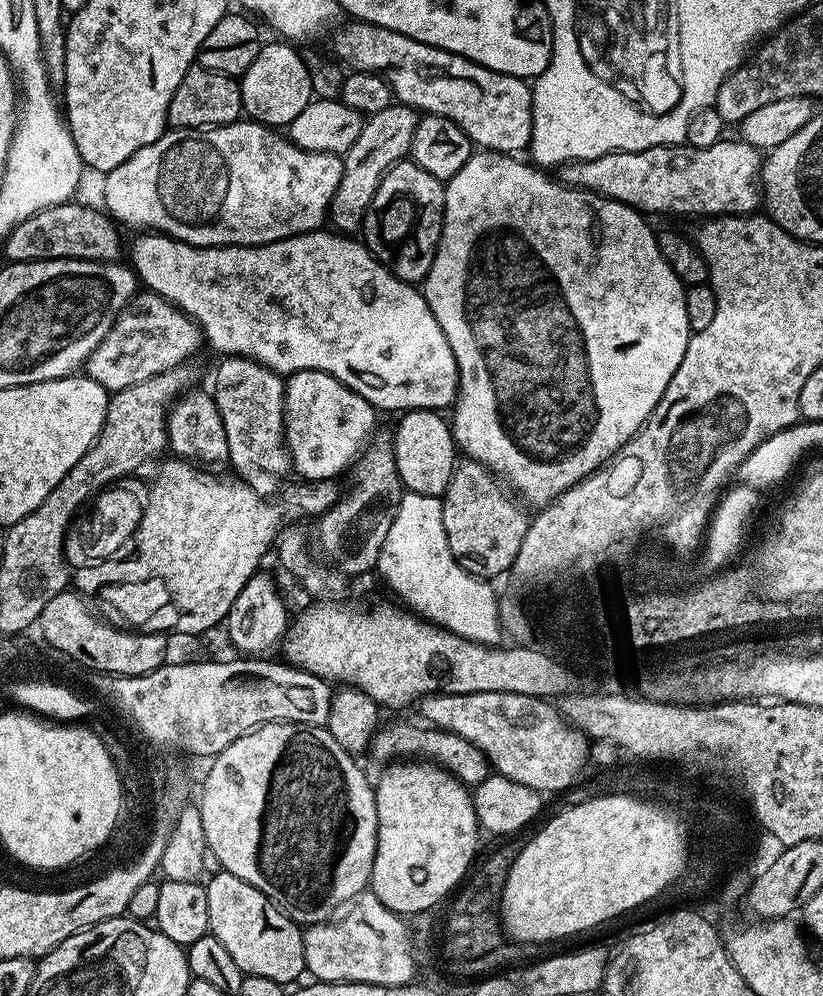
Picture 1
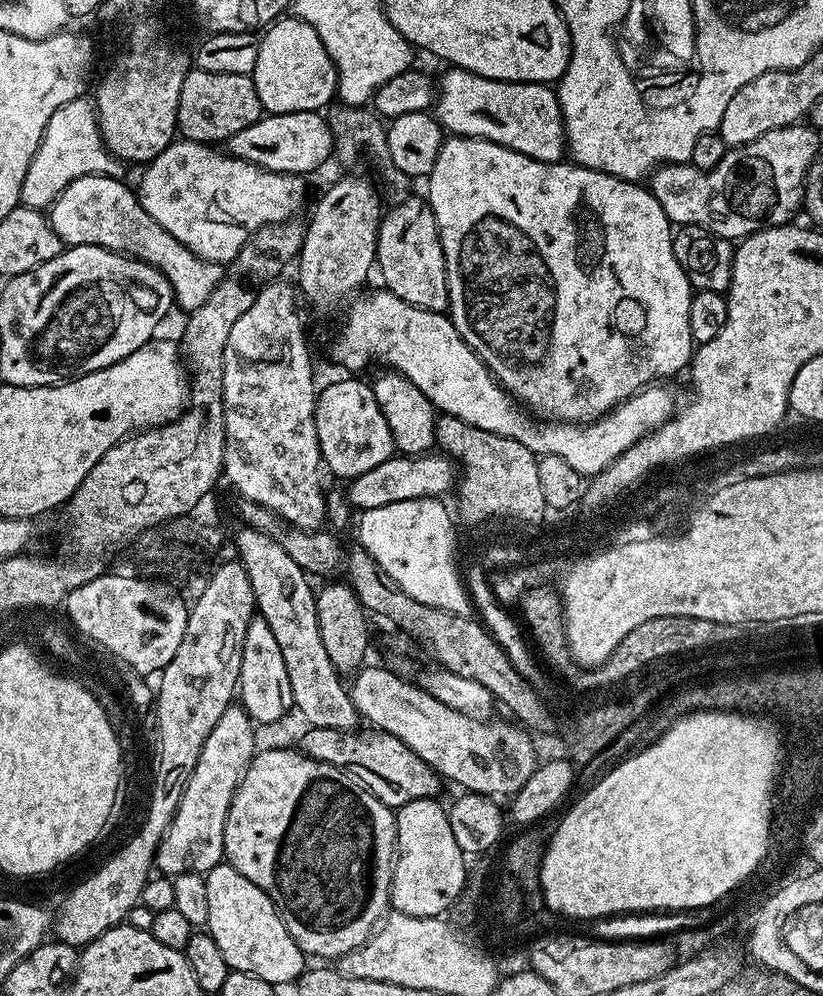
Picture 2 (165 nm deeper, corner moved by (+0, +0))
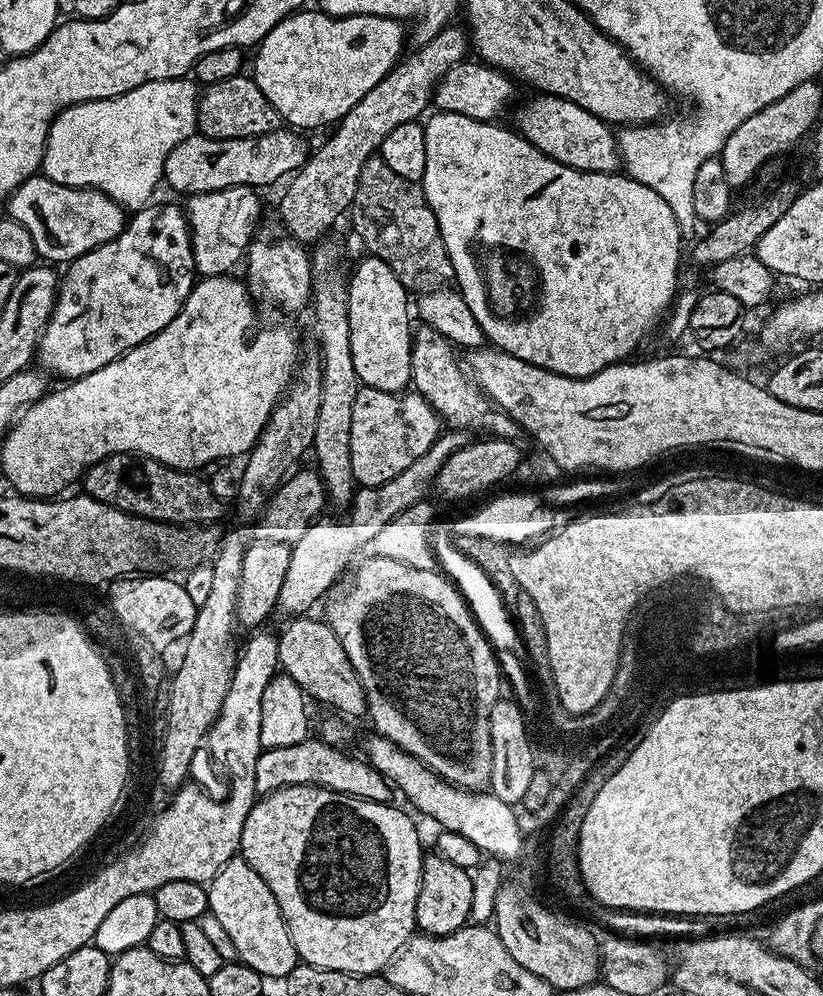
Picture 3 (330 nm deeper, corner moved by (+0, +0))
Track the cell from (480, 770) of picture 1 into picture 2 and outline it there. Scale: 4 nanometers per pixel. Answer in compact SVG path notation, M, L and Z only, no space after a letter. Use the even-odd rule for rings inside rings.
M313 727L304 728L304 737L298 743L299 751L305 752L315 760L325 760L330 766L338 766L342 771L349 772L357 782L366 790L370 790L381 800L384 805L393 810L406 806L411 800L426 800L439 797L442 777L440 773L433 770L425 760L418 758L410 746L406 746L398 738L394 738L389 732L379 730L368 730L365 736L359 736L359 731L344 731L342 729L320 729Z

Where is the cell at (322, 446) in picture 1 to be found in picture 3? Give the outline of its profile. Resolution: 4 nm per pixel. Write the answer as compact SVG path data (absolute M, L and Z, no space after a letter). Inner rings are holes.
M361 387L360 393L354 398L354 418L350 424L350 466L357 485L369 488L390 482L406 466L410 466L436 441L441 435L442 421L435 409L423 400L415 391L408 390L403 394L383 392L377 388Z

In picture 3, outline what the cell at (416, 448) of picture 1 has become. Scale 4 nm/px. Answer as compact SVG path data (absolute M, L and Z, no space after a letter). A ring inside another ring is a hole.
M369 255L363 259L347 277L350 354L354 354L354 370L363 387L400 394L412 383L410 358L414 324L408 321L410 292L386 262Z

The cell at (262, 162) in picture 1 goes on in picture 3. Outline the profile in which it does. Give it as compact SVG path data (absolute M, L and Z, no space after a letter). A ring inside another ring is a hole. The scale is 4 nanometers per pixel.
M227 188L226 190L214 190L213 192L198 192L187 197L186 215L188 226L192 229L192 253L196 263L196 272L201 277L223 276L231 273L236 263L241 263L242 257L247 253L249 244L254 239L257 231L256 219L260 216L260 200L253 189Z

